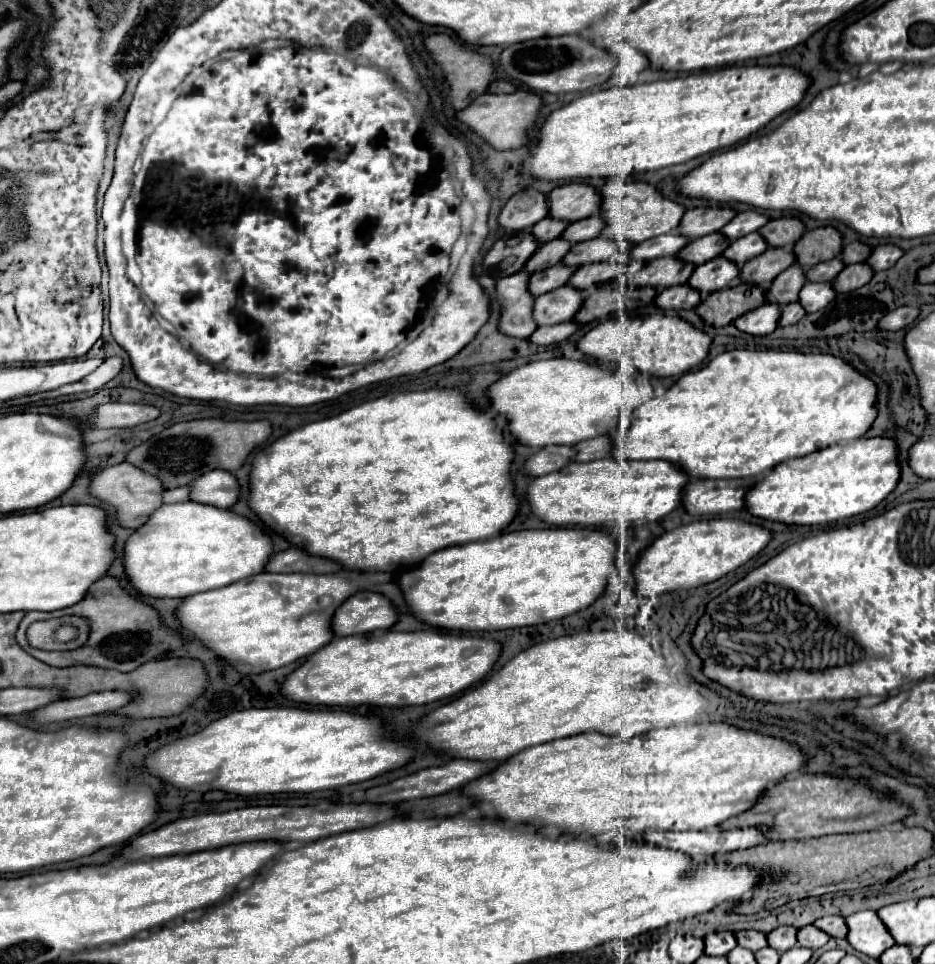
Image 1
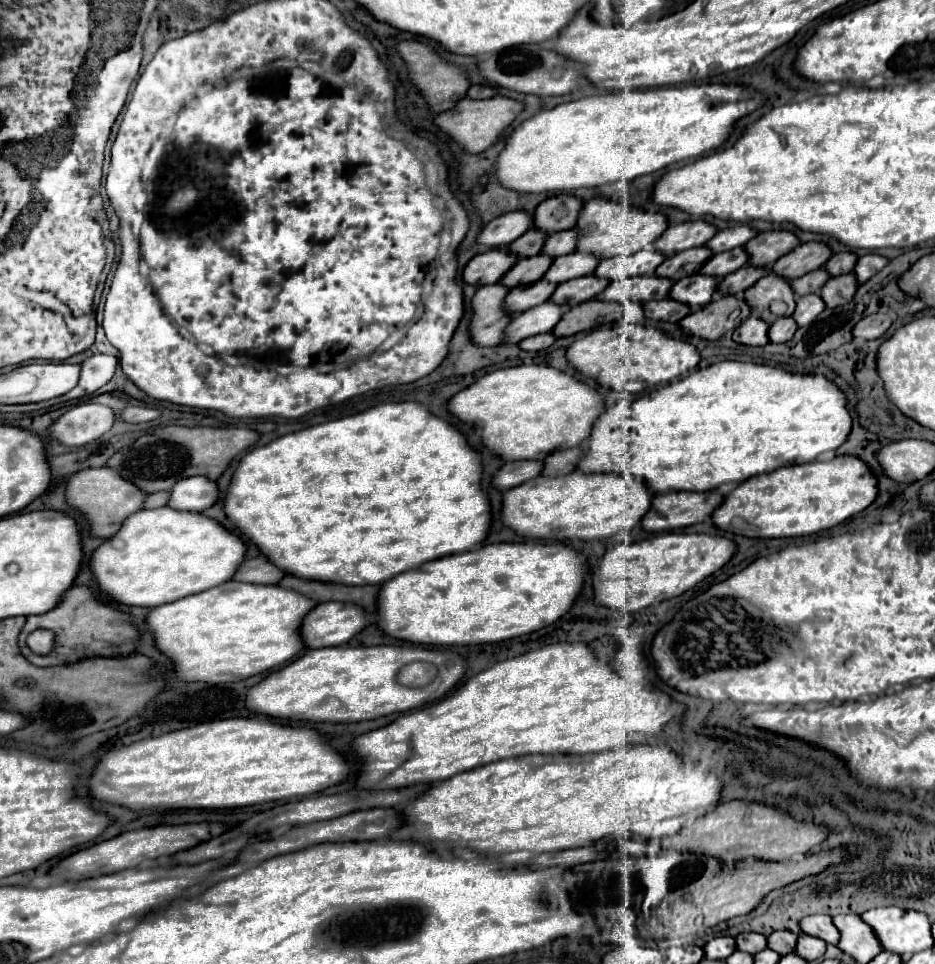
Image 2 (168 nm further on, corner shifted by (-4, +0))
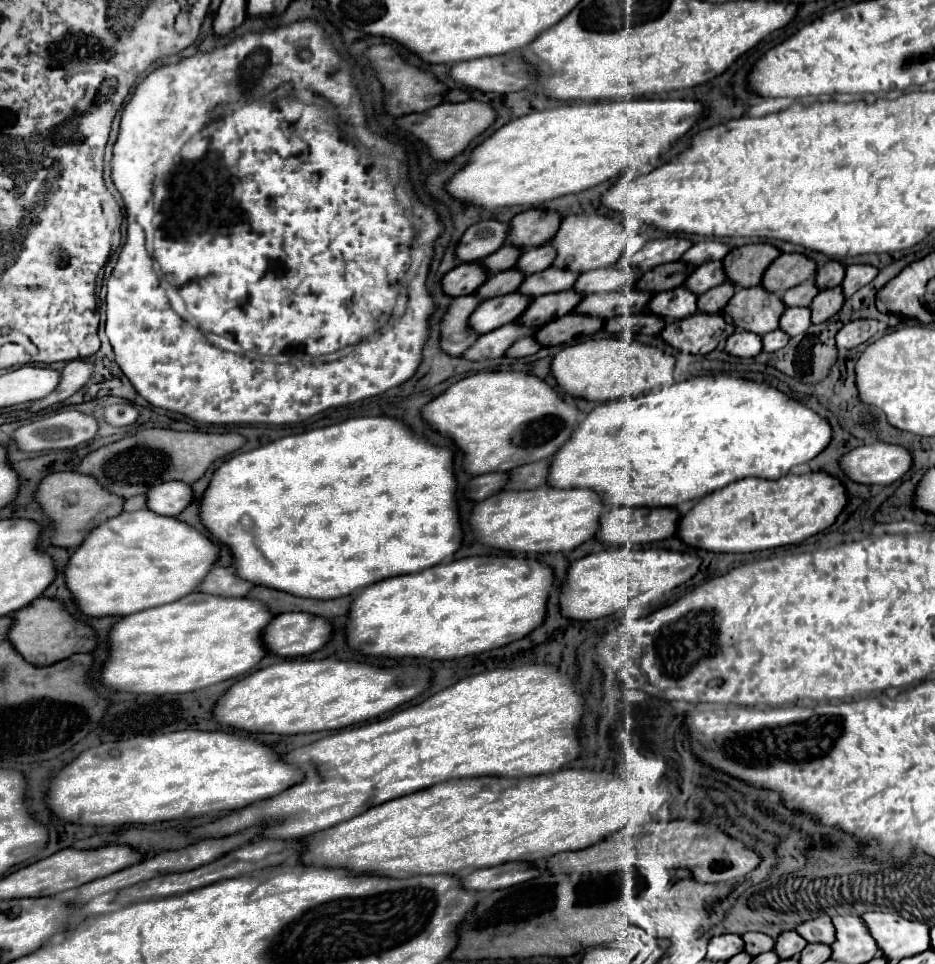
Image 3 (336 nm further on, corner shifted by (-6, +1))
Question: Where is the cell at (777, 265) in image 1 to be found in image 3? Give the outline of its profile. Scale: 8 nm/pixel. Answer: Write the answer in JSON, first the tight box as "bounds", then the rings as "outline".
{"bounds":[697,282,735,312],"outline":[[[723,282],[711,290],[707,290],[705,294],[699,296],[697,306],[701,312],[721,312],[725,308],[725,304],[733,298],[735,294],[735,284],[733,282]]]}

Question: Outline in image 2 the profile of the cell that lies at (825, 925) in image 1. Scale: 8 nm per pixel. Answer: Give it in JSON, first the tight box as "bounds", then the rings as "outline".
{"bounds":[799,915,839,945],"outline":[[[809,915],[809,917],[803,917],[799,925],[801,925],[801,931],[805,935],[819,937],[825,943],[831,943],[831,945],[837,945],[837,941],[839,941],[839,931],[833,925],[831,917],[827,917],[827,915]]]}

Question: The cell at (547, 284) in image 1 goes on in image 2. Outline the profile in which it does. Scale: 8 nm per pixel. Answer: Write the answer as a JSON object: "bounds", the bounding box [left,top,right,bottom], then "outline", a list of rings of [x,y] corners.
{"bounds":[503,279,555,315],"outline":[[[543,279],[537,283],[531,283],[531,285],[513,287],[513,289],[509,289],[509,293],[503,301],[503,309],[509,315],[519,315],[519,313],[543,303],[543,301],[549,301],[553,291],[555,291],[555,285],[551,285]]]}

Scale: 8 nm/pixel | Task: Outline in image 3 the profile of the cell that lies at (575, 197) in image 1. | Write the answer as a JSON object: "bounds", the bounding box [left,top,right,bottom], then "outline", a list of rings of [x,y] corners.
{"bounds":[509,208,561,248],"outline":[[[541,208],[525,210],[511,220],[509,242],[519,248],[547,244],[557,234],[559,222],[561,216],[555,210],[541,210]]]}

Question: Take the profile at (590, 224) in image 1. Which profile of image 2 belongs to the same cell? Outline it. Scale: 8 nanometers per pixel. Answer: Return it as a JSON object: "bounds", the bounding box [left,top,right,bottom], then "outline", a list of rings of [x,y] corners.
{"bounds":[541,229,577,259],"outline":[[[573,229],[559,231],[559,233],[553,233],[545,239],[541,253],[547,253],[549,257],[555,259],[555,257],[561,257],[561,255],[575,251],[575,243],[577,243],[577,235]]]}

